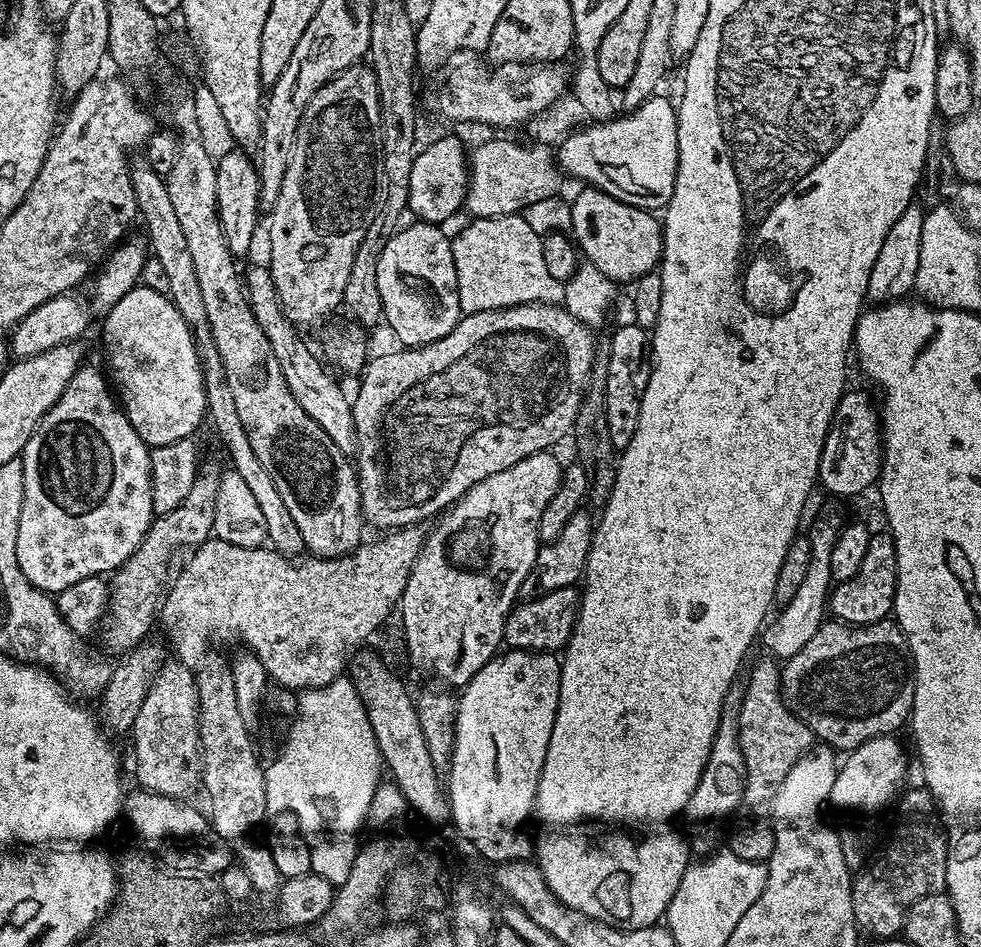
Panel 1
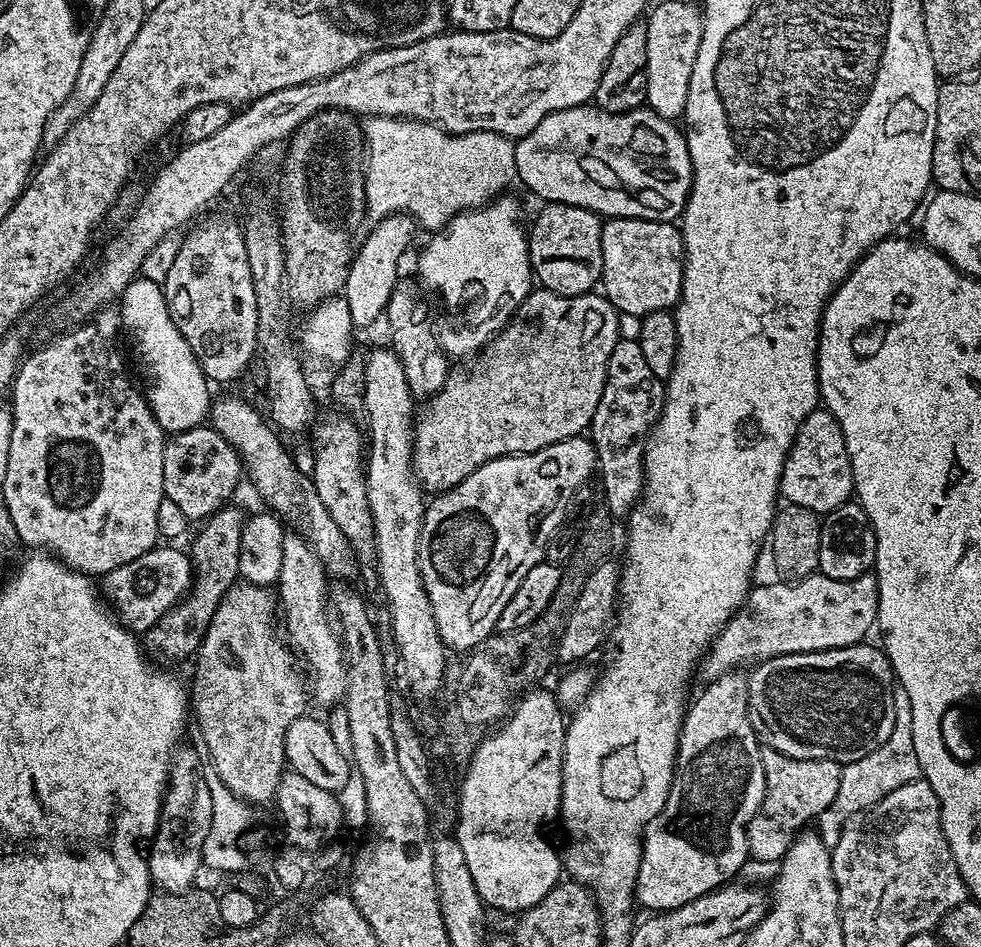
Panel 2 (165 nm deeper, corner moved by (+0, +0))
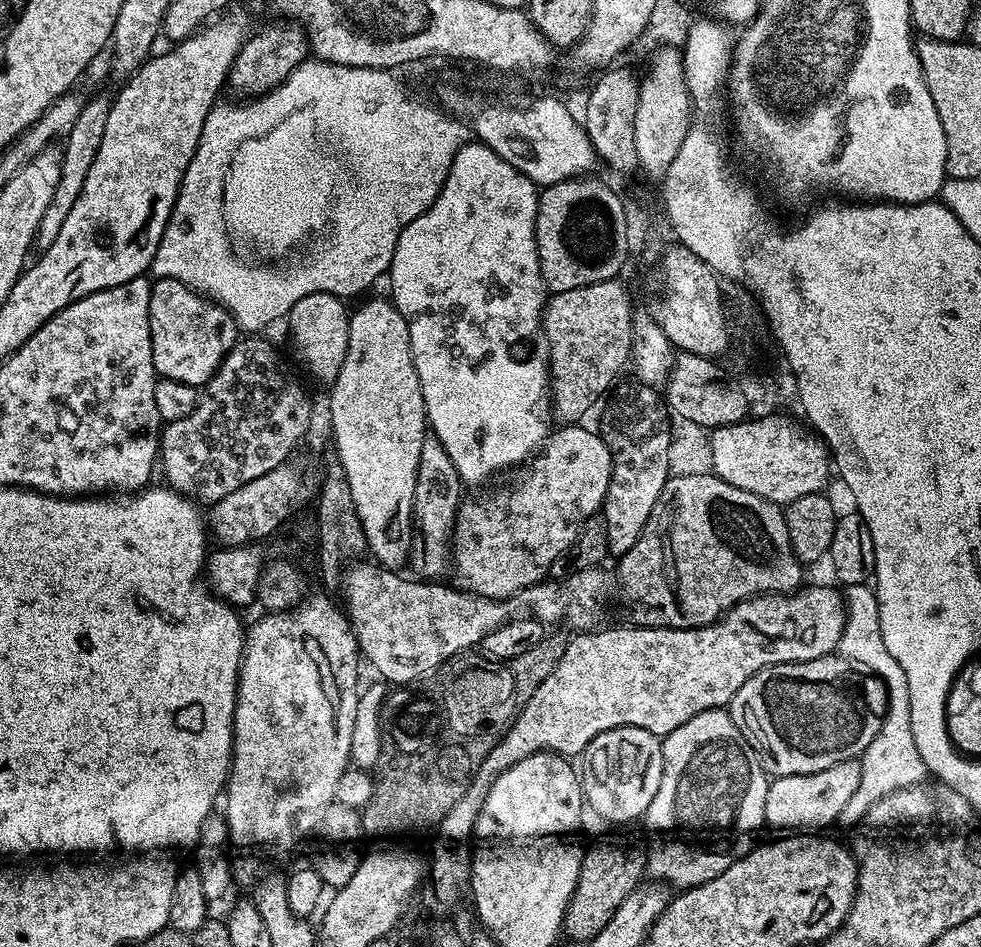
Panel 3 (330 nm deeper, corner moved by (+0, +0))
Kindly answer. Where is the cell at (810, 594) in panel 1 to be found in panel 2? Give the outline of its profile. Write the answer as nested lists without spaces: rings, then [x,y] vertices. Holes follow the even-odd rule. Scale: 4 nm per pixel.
[[[743,671],[727,672],[707,685],[708,689],[684,714],[672,785],[662,810],[643,830],[640,869],[636,875],[634,900],[649,913],[668,912],[694,898],[723,888],[750,859],[747,826],[756,817],[764,800],[766,778],[762,770],[762,747],[748,717],[748,676]]]

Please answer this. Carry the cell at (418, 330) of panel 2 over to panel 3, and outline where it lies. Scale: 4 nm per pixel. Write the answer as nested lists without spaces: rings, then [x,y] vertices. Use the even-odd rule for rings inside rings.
[[[425,435],[422,454],[418,454],[418,482],[414,482],[414,510],[412,511],[412,545],[408,551],[408,564],[421,581],[432,582],[450,568],[450,541],[456,514],[462,503],[462,481],[450,462],[450,454],[442,450],[438,438]]]

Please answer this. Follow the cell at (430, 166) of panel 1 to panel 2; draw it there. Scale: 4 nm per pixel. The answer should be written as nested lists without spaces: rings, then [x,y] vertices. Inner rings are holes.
[[[404,213],[387,216],[377,221],[372,228],[348,265],[342,289],[342,295],[350,308],[352,323],[357,329],[366,328],[385,315],[389,299],[400,280],[400,260],[418,233],[416,221]]]

